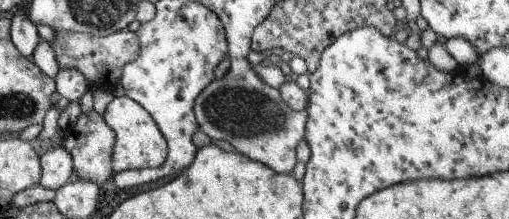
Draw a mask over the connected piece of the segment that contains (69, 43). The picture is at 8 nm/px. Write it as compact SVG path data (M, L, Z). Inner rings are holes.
M121 30L106 36L92 36L83 32L54 31L53 40L49 43L53 50L58 71L77 70L93 91L107 90L111 93L120 83L122 67L132 62L139 53L139 42L135 32Z

